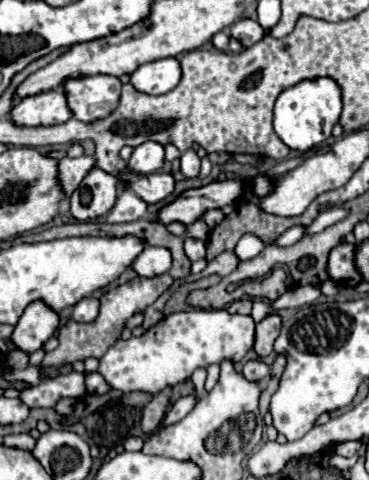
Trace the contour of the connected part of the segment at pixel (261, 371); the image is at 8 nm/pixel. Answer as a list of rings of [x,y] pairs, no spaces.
[[[248,361],[242,369],[242,375],[252,383],[260,383],[262,379],[266,379],[270,375],[270,367],[262,361]]]

